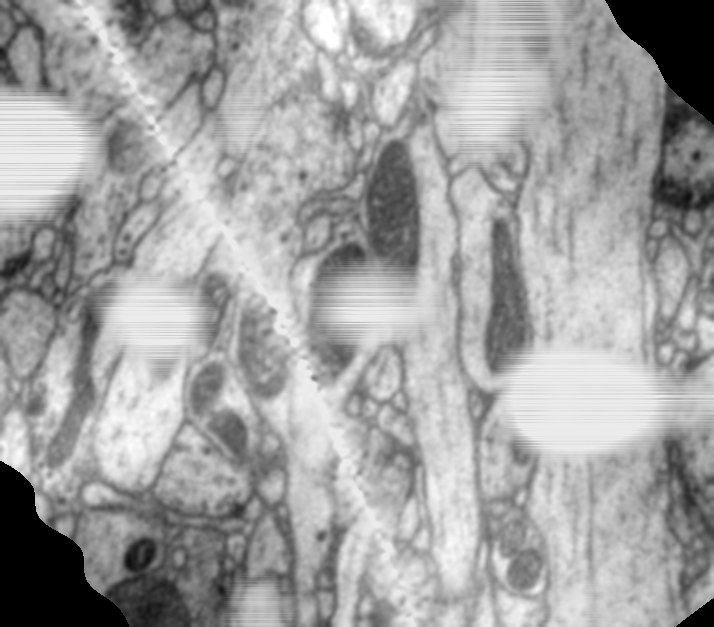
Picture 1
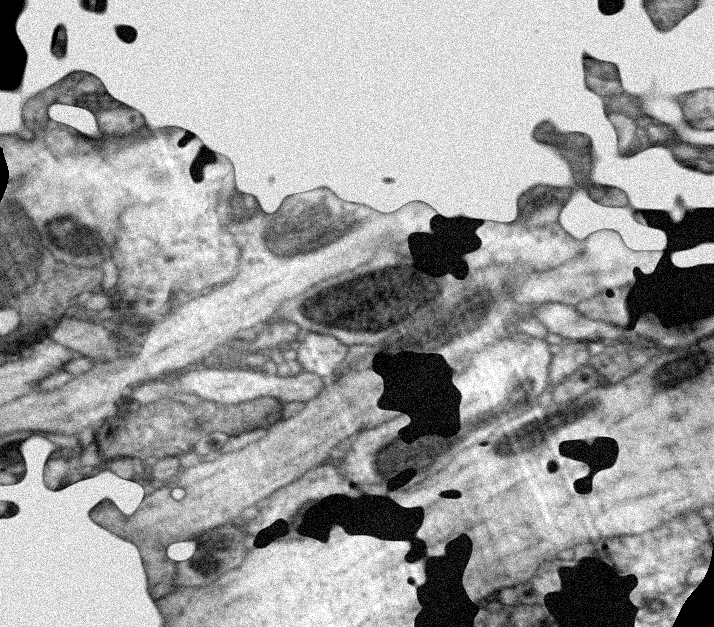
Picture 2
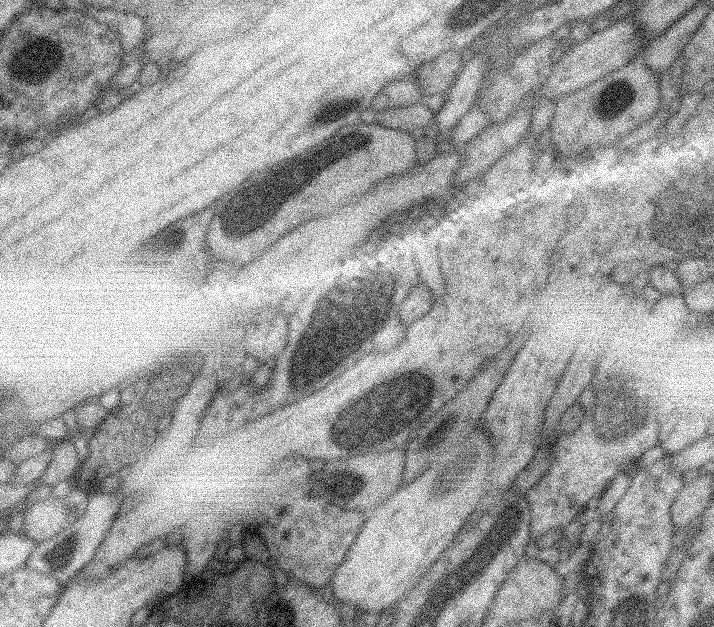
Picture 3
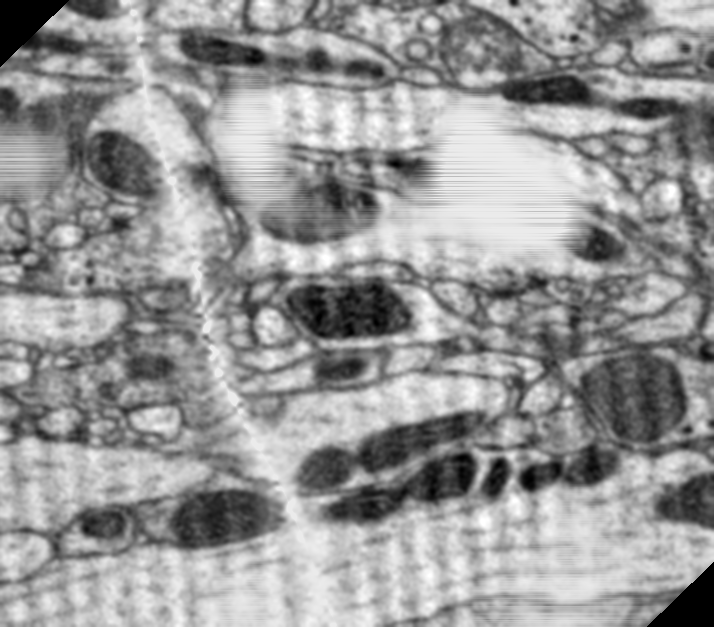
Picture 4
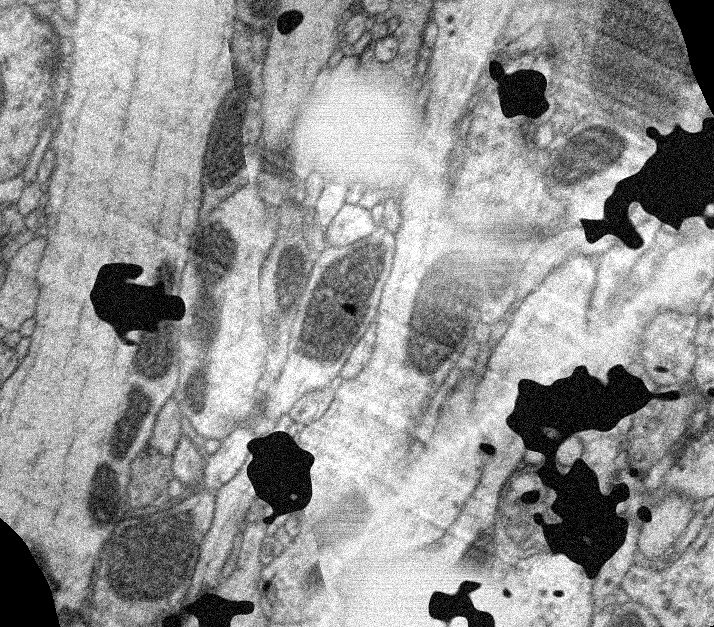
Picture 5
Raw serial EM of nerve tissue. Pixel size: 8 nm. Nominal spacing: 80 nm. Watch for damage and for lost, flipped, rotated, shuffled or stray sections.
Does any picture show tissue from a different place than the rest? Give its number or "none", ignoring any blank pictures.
none

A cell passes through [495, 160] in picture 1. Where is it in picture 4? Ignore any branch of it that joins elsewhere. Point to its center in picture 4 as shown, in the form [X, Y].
[540, 396]

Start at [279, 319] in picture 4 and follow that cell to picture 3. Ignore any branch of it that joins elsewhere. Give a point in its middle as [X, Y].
[264, 338]

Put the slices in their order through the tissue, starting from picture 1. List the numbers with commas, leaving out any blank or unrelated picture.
1, 3, 2, 5, 4

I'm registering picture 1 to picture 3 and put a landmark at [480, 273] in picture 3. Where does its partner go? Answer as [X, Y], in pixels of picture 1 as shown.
[308, 166]

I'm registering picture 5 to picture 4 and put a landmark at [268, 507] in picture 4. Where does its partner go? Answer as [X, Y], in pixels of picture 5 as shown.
[221, 176]

